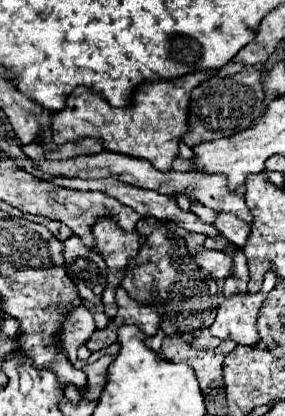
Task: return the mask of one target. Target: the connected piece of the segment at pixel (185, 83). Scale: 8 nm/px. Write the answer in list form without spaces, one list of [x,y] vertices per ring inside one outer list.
[[[214,70],[194,72],[176,80],[142,84],[132,98],[132,106],[128,108],[114,108],[96,92],[78,86],[74,94],[66,100],[66,108],[50,116],[52,140],[54,144],[66,144],[66,142],[76,142],[80,138],[96,138],[102,142],[104,150],[108,152],[142,158],[148,160],[156,170],[170,172],[172,162],[178,156],[178,144],[188,132],[190,92],[212,72]]]

